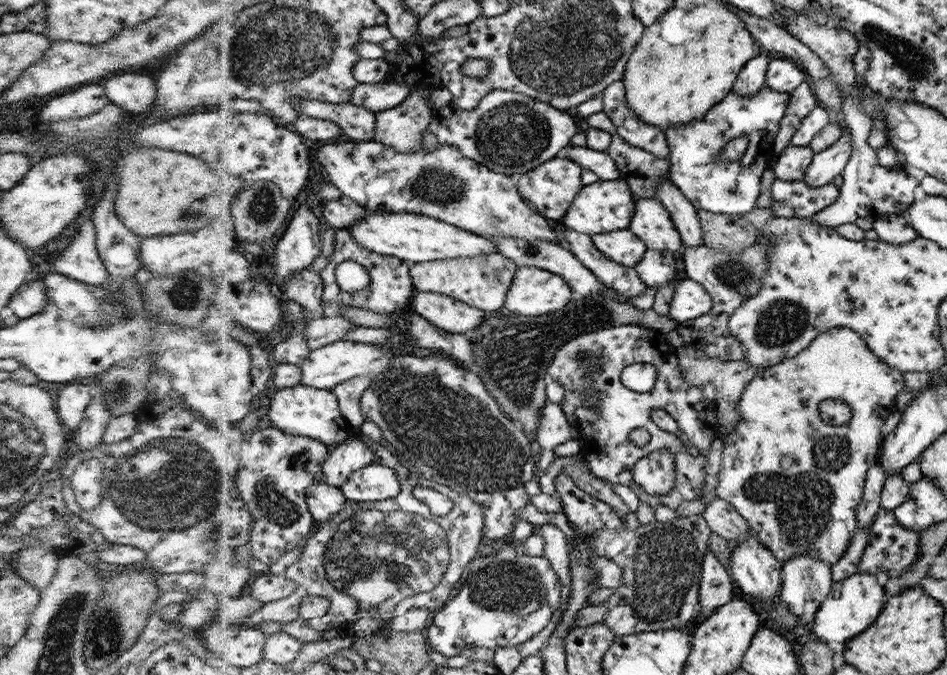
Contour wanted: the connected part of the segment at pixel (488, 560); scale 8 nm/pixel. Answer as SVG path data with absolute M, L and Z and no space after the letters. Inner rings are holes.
M502 544L490 555L483 554L468 564L466 585L448 600L433 618L433 625L427 630L429 645L446 657L458 656L466 647L478 646L495 651L496 648L519 646L551 624L556 610L561 608L563 582L556 573L552 562L544 555L522 554L520 544Z

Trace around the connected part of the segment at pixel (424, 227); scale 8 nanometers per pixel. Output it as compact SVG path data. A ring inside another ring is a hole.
M368 209L368 215L364 215L364 219L360 219L360 223L356 223L356 226L350 229L360 246L413 264L499 252L487 237L468 232L468 229L460 228L448 221L416 213L396 214L390 211Z

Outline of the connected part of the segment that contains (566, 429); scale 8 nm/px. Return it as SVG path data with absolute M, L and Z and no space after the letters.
M548 401L547 407L543 409L542 418L539 423L537 443L540 445L540 476L552 464L556 455L554 448L570 440L576 439L577 430L573 430L569 424L565 412L560 406Z

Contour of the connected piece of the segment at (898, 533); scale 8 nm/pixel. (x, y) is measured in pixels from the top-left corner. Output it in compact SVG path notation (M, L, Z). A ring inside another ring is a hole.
M880 508L870 525L870 534L868 534L870 540L864 550L864 556L860 558L857 572L876 575L884 570L888 572L888 576L897 576L906 572L920 558L920 534L920 531L912 531L901 525L894 511Z

